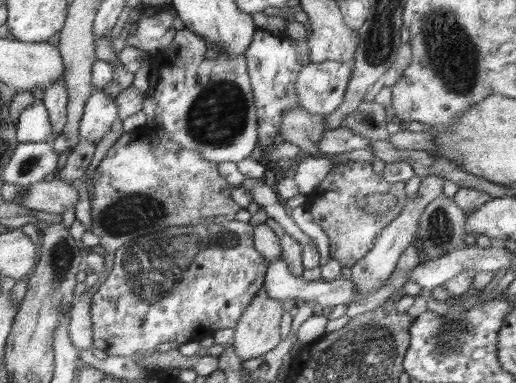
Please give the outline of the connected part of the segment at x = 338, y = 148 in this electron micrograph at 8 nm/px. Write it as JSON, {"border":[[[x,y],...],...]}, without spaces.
{"border":[[[340,126],[335,129],[326,129],[322,133],[322,137],[318,139],[318,150],[323,156],[333,156],[342,154],[342,152],[352,152],[352,150],[360,150],[361,148],[369,148],[372,150],[372,143],[376,140],[370,140],[363,137],[360,133]]]}

